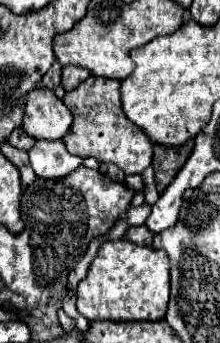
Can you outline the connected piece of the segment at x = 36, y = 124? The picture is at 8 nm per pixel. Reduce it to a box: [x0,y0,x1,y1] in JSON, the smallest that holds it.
[21,87,73,141]

